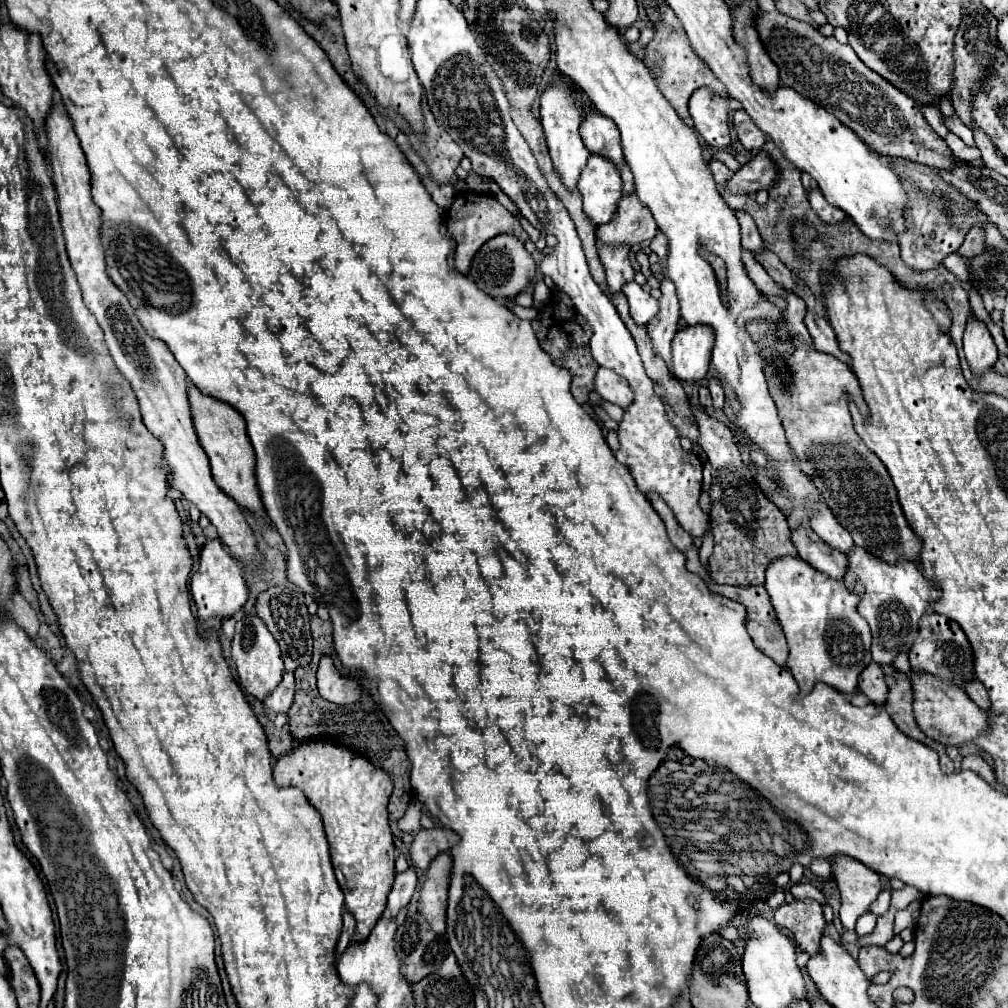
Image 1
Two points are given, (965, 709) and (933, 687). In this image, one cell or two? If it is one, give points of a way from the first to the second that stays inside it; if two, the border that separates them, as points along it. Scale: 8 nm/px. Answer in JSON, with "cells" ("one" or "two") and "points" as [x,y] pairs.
{"cells":"one","points":[[958,696]]}

